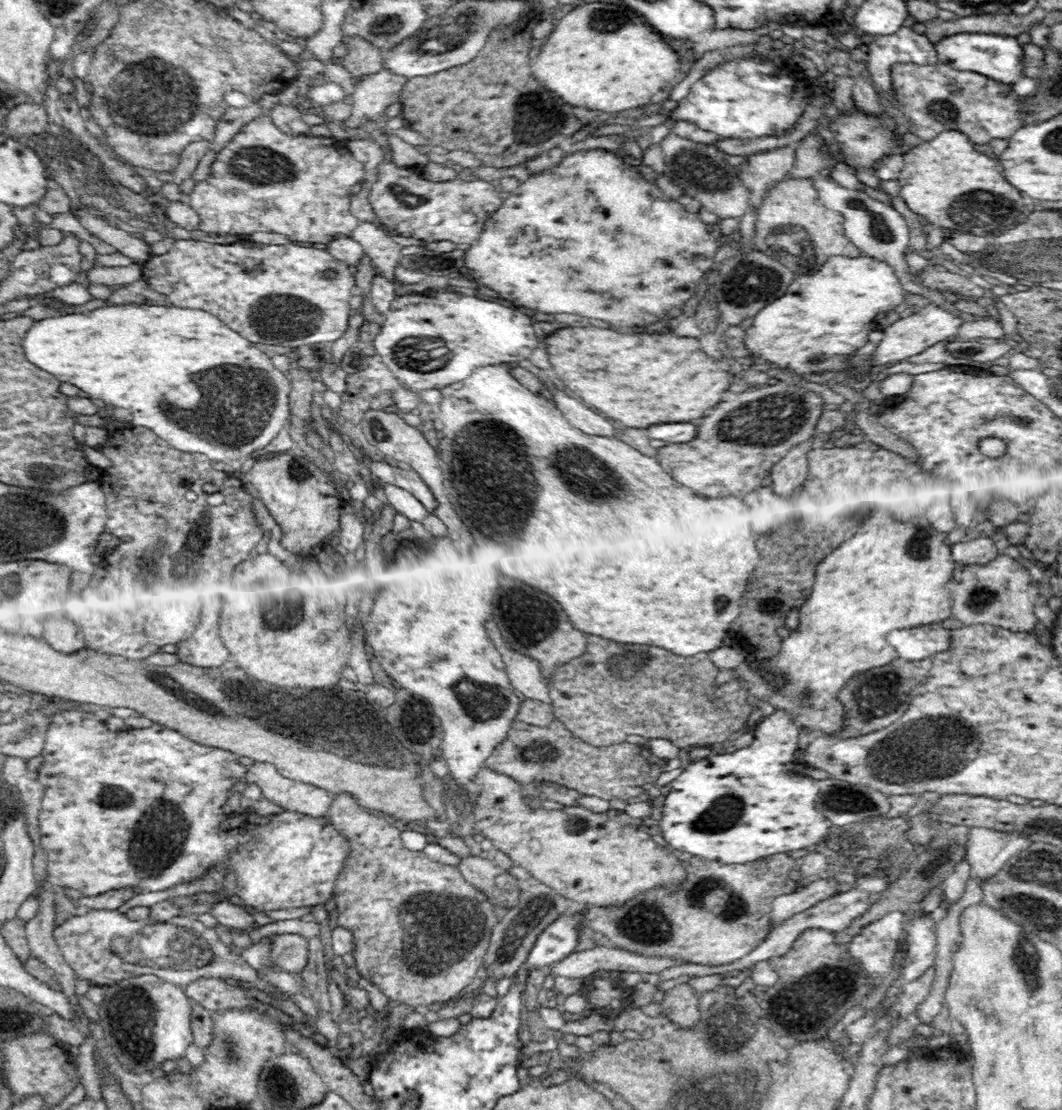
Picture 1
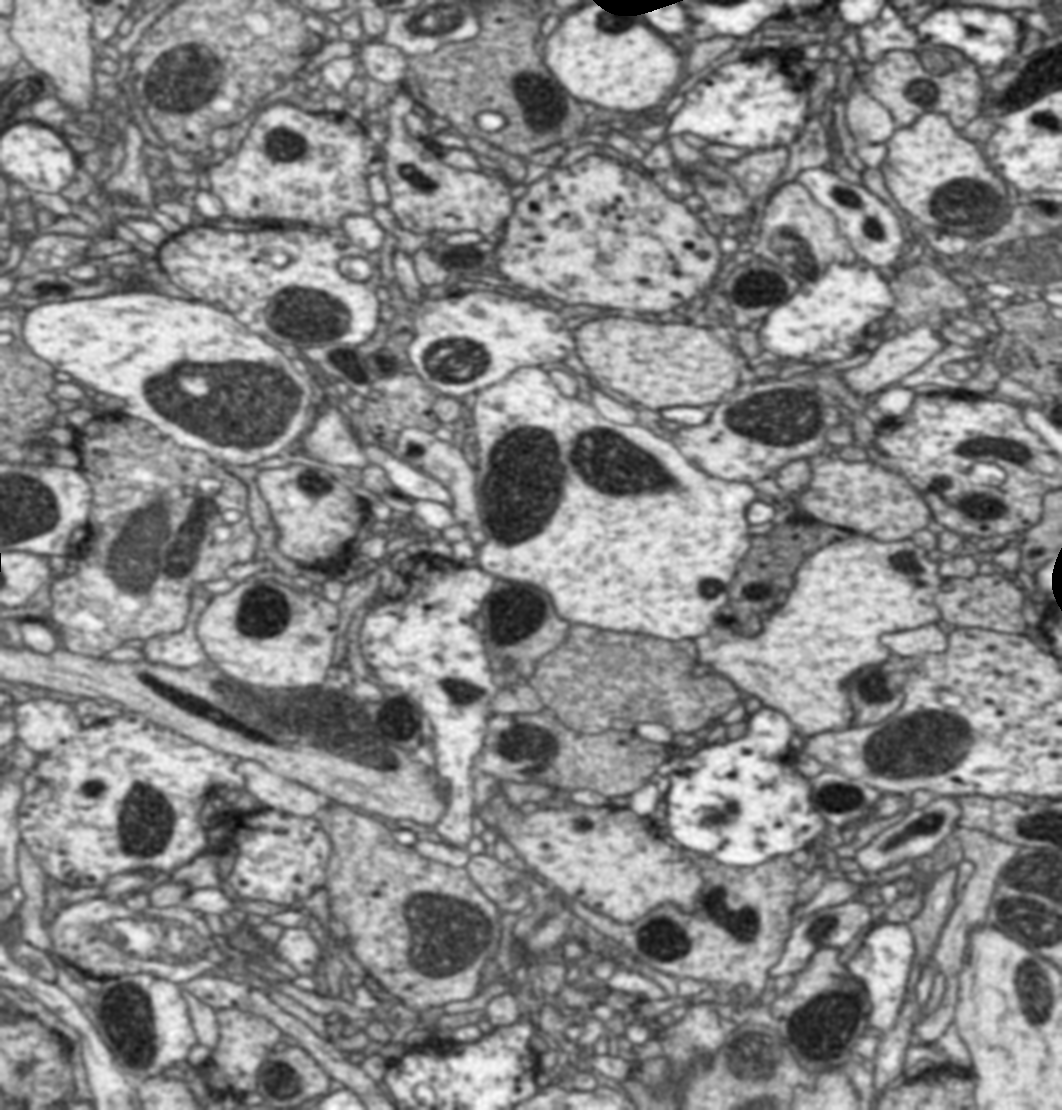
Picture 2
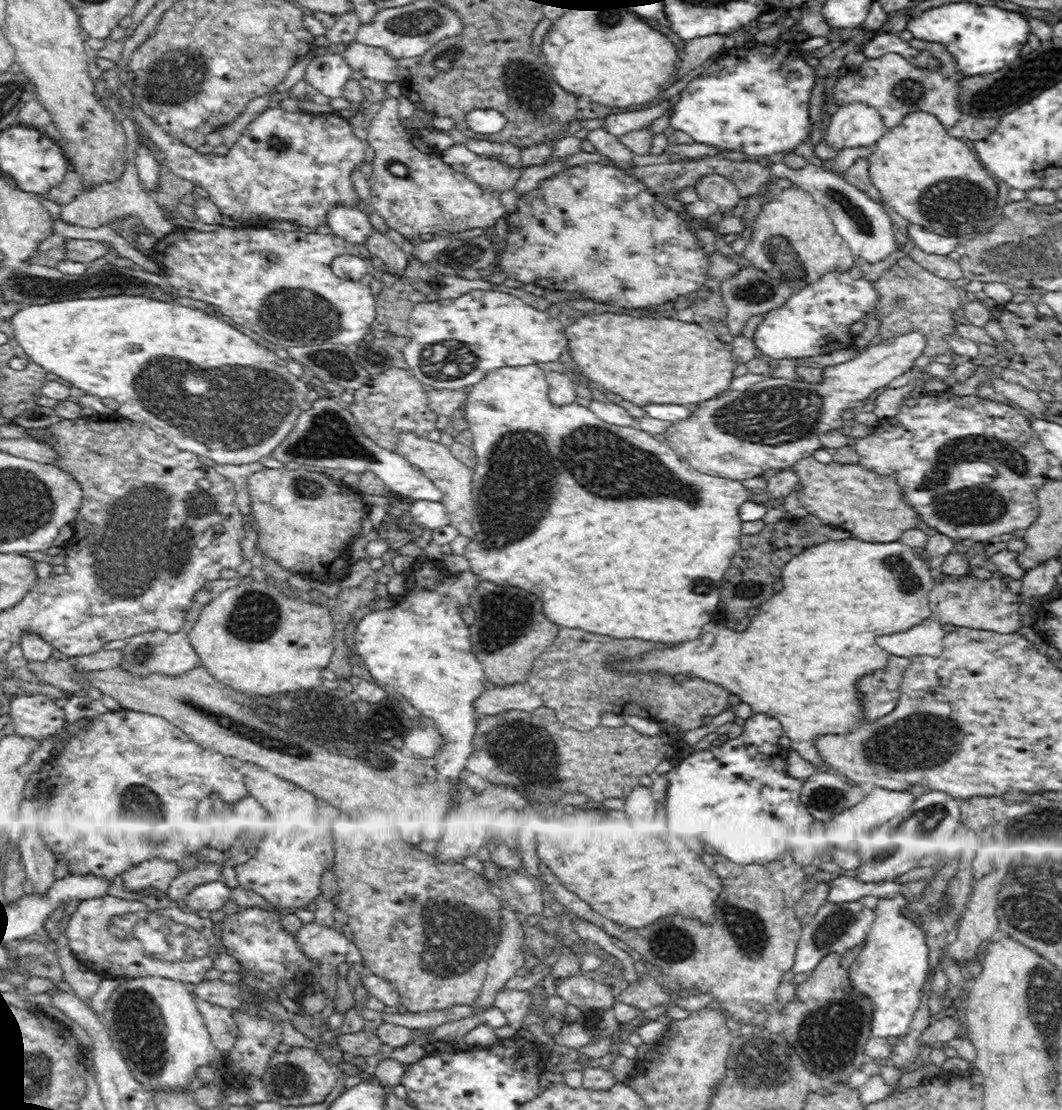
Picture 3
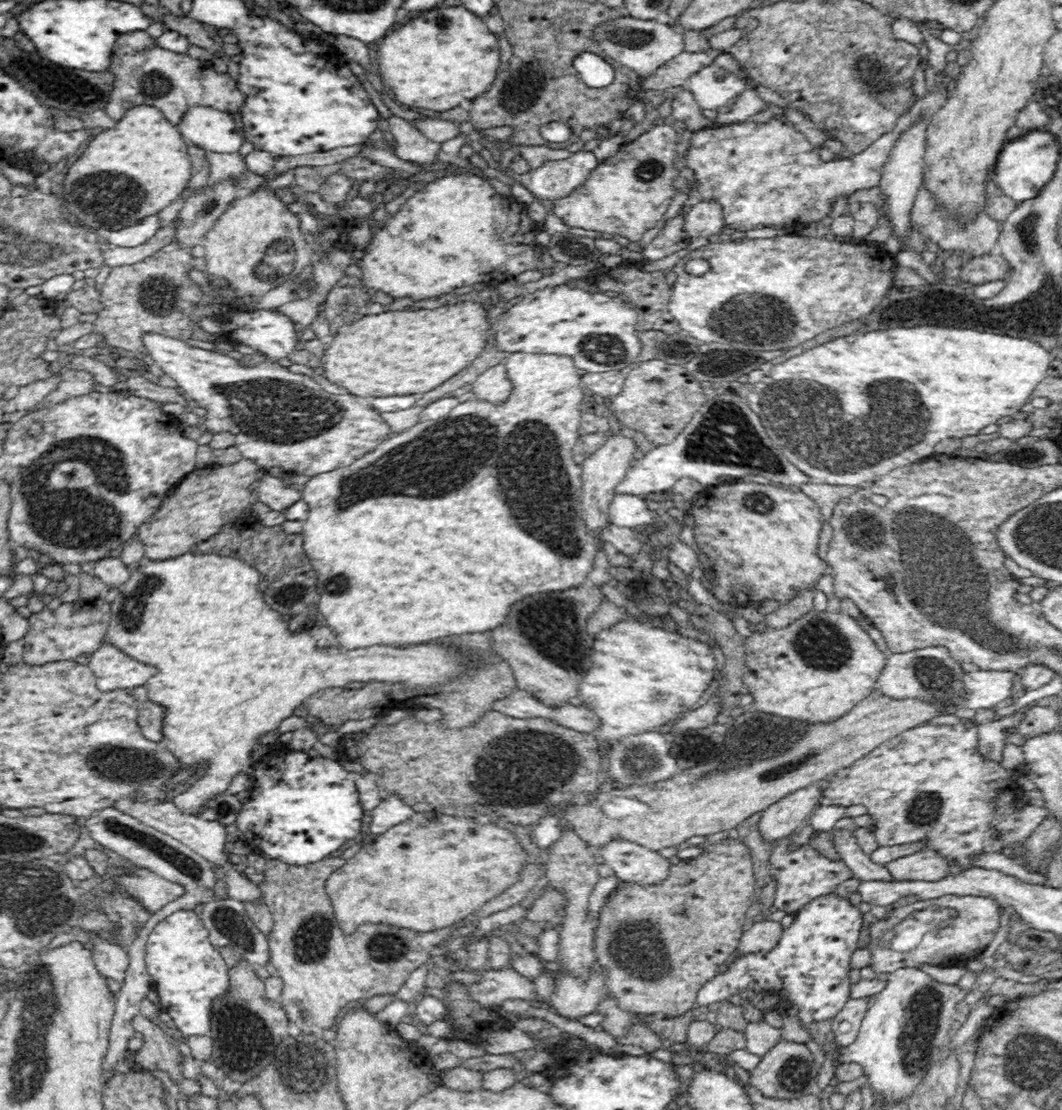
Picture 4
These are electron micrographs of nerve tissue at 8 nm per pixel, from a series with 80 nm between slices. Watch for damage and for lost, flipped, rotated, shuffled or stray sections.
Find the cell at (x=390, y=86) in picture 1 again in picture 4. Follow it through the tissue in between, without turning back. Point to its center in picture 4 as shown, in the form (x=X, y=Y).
(x=674, y=73)

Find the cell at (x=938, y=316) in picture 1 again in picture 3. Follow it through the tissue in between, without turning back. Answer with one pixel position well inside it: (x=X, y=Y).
(x=773, y=425)

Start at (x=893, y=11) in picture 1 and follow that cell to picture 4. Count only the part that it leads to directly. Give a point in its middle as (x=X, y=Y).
(x=298, y=101)

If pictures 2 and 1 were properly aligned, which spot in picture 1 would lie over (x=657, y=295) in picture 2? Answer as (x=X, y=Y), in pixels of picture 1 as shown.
(x=638, y=301)

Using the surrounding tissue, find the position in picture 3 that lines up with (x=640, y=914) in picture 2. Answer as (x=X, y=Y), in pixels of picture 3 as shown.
(x=648, y=914)

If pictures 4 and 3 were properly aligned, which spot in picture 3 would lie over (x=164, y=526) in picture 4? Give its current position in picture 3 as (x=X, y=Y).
(x=883, y=515)

